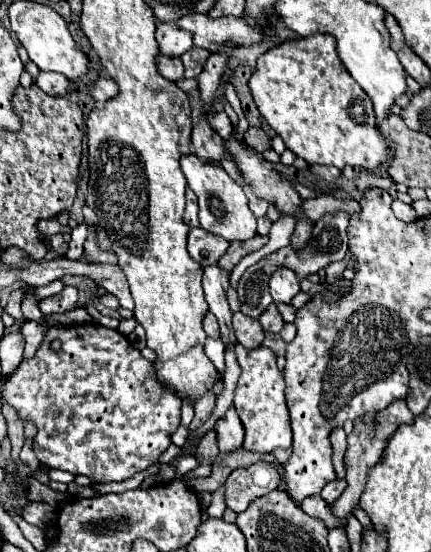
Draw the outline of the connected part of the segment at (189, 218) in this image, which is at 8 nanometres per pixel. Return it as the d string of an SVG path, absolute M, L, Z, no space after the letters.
M187 190L187 208L185 208L185 214L183 214L183 220L187 226L199 226L197 222L197 198L191 190Z

